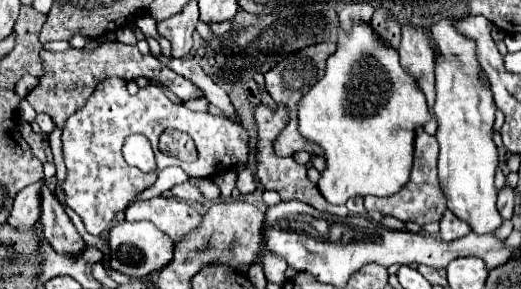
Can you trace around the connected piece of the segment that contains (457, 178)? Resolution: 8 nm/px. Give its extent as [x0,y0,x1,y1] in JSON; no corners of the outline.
[432,19,504,235]

